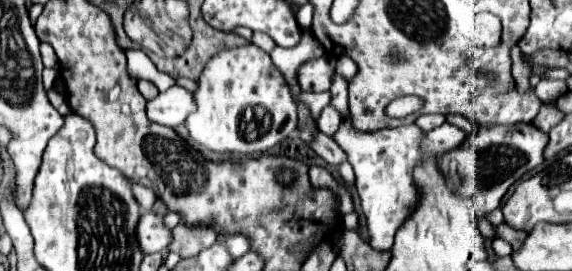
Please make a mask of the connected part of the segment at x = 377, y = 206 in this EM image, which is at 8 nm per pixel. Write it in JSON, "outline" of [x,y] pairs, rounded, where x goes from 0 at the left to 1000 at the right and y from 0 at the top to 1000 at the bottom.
{"outline":[[[594,277],[580,292],[580,380],[601,432],[594,476],[584,498],[584,520],[605,557],[608,601],[622,638],[622,697],[629,720],[629,764],[640,801],[647,904],[661,926],[682,926],[692,852],[710,823],[710,808],[727,779],[734,742],[731,683],[720,661],[720,624],[738,587],[738,513],[741,483],[731,461],[706,461],[692,476],[664,476],[654,491],[626,491],[612,469],[608,417],[608,299]]]}

